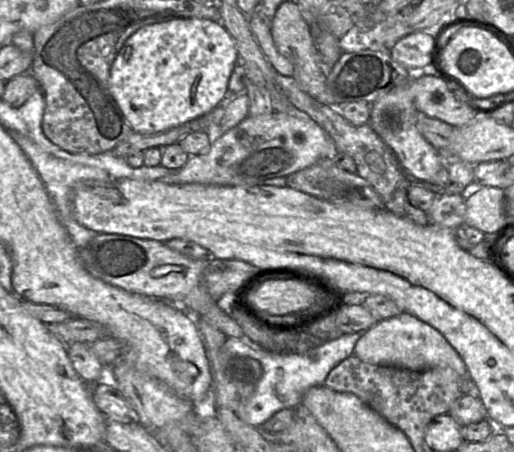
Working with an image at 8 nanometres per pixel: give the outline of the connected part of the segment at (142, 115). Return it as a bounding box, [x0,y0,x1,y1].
[109,18,239,133]

